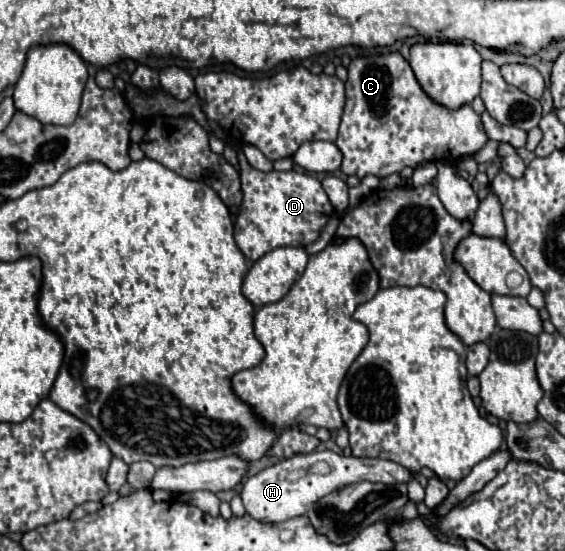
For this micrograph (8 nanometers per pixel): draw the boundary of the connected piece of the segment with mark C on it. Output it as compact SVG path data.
M400 52L376 54L376 56L358 56L348 66L346 80L346 106L340 122L340 132L336 146L342 150L342 172L348 176L364 178L374 174L378 178L386 178L394 172L400 172L404 166L418 166L428 160L450 160L458 162L462 156L476 154L486 144L486 132L482 128L480 116L472 110L472 106L460 106L456 110L448 110L434 102L418 84L408 60L400 56Z

